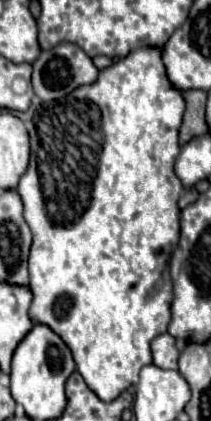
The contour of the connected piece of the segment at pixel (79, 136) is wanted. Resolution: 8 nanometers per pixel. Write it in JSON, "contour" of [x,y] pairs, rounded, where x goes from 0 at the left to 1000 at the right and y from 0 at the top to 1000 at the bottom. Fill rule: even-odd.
{"contour":[[[673,112],[673,116],[616,121],[588,140],[483,164],[445,197],[351,211],[332,226],[313,226],[275,240],[199,245],[152,278],[152,306],[133,306],[152,363],[142,363],[133,406],[95,420],[85,458],[95,458],[104,482],[114,482],[114,520],[142,534],[152,558],[161,558],[142,615],[133,615],[133,634],[142,634],[137,679],[152,686],[152,701],[161,701],[137,748],[152,753],[152,762],[218,767],[227,777],[246,777],[313,810],[313,819],[351,838],[360,876],[398,895],[408,914],[483,952],[531,952],[540,943],[559,943],[559,933],[578,933],[616,914],[654,910],[664,876],[682,867],[720,862],[711,810],[739,796],[787,791],[796,767],[806,767],[806,724],[815,724],[825,696],[815,696],[815,663],[806,663],[796,620],[806,620],[806,606],[815,606],[825,587],[844,582],[844,563],[853,563],[844,473],[872,454],[863,430],[825,411],[825,382],[853,363],[844,306],[863,292],[872,259],[882,259],[882,240],[863,230],[863,216],[844,216],[787,183],[787,159],[768,150],[768,116]]]}

